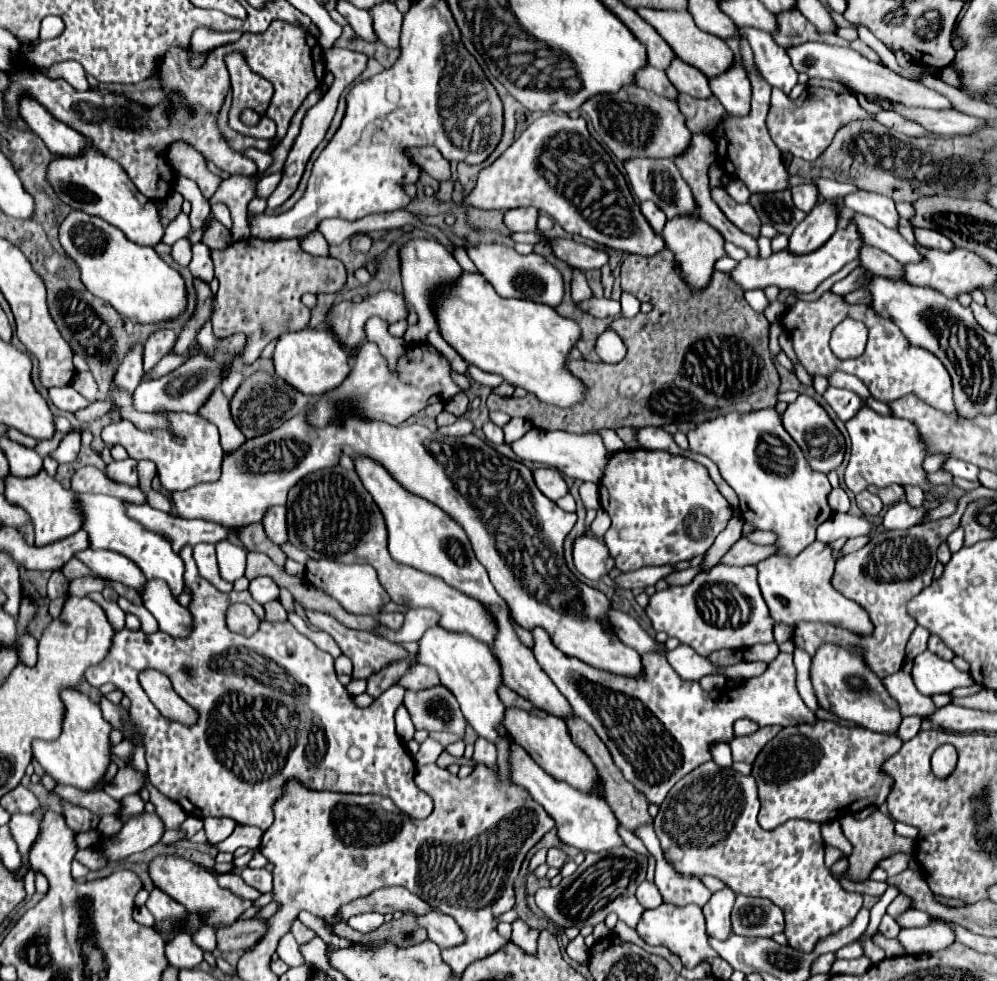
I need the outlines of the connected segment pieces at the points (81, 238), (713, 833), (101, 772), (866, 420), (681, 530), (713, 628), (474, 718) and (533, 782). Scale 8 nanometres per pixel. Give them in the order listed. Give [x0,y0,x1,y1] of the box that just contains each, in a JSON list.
[[59,212,187,324],[655,762,863,954],[33,690,111,792],[845,404,980,494],[601,450,731,572],[645,564,773,656],[419,626,505,742],[511,742,625,852]]

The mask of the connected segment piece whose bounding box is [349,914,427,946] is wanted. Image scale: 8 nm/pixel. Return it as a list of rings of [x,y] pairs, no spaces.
[[[405,914],[399,920],[385,922],[379,930],[375,930],[371,934],[361,934],[361,932],[349,928],[349,940],[355,940],[355,942],[379,942],[383,938],[391,938],[391,942],[395,942],[399,946],[407,946],[409,940],[423,942],[427,938],[427,932],[415,922],[415,918],[411,914]]]

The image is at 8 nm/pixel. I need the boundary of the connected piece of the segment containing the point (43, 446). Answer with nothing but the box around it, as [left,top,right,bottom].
[34,431,66,458]

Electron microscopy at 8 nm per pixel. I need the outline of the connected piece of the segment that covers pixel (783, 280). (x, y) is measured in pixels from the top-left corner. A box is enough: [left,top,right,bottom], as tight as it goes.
[731,224,863,290]

